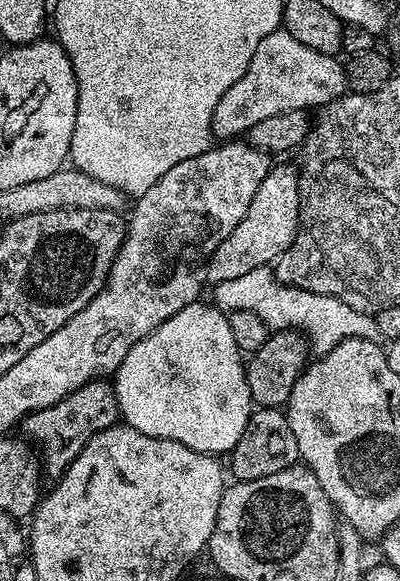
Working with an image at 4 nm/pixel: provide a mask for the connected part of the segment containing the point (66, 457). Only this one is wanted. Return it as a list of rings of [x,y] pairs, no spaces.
[[[106,379],[90,380],[85,386],[81,386],[73,394],[69,394],[61,402],[49,406],[40,412],[30,412],[21,421],[22,435],[32,445],[37,446],[38,455],[41,457],[41,468],[51,478],[58,478],[63,471],[85,450],[85,442],[93,438],[106,428],[112,428],[114,424],[120,423],[119,402],[115,393],[114,383]]]

